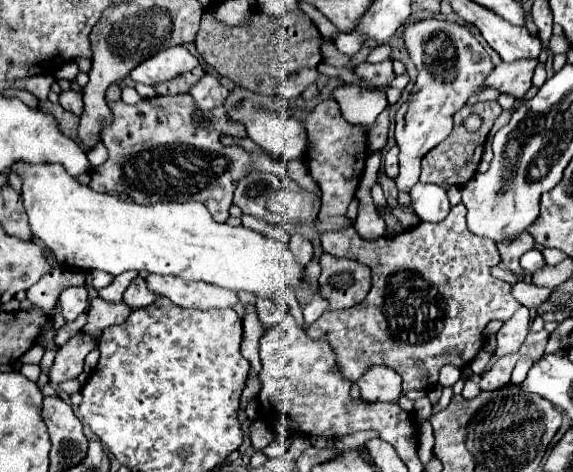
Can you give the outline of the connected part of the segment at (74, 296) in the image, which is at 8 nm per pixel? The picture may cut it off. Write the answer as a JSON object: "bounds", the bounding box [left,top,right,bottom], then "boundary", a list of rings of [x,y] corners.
{"bounds":[61,285,87,321],"boundary":[[[85,285],[65,289],[61,293],[61,307],[63,307],[65,321],[77,319],[87,309],[87,289],[85,289]]]}

